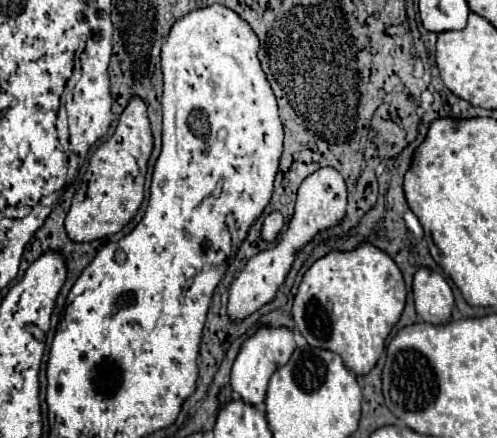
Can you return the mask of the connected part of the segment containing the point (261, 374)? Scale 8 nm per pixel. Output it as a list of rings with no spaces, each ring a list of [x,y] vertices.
[[[262,326],[258,332],[254,332],[250,338],[246,338],[244,344],[240,346],[240,352],[232,366],[232,390],[248,404],[254,404],[254,406],[262,404],[270,376],[282,364],[286,364],[286,360],[292,356],[294,348],[296,348],[296,342],[294,342],[294,334],[290,328]]]

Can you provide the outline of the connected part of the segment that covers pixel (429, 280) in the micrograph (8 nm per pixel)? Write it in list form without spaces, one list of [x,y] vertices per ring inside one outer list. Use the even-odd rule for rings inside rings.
[[[420,268],[412,282],[416,312],[424,322],[444,324],[454,308],[454,294],[440,272]]]

